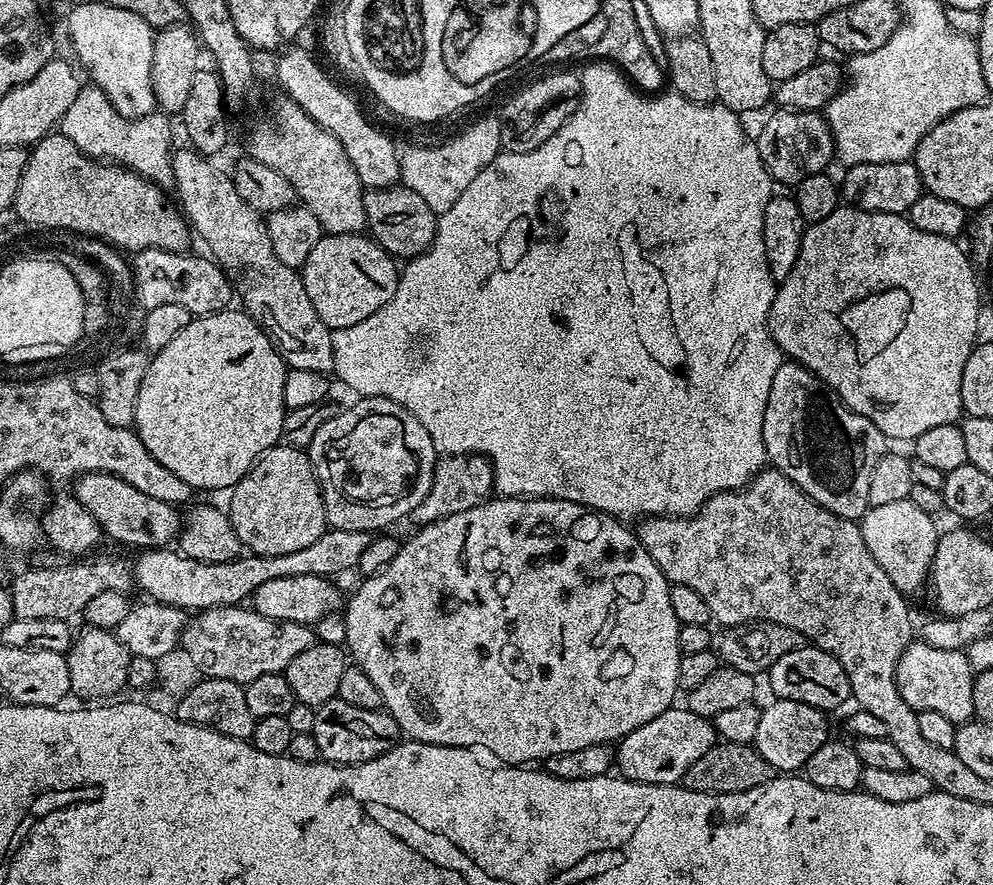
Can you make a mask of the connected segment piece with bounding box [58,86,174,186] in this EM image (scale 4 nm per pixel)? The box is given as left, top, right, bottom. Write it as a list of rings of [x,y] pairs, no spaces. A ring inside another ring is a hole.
[[[95,86],[81,87],[78,98],[70,110],[61,118],[58,130],[78,150],[88,156],[105,162],[115,162],[125,168],[132,169],[140,176],[144,176],[153,184],[168,186],[172,181],[172,124],[163,111],[154,110],[136,119],[122,115],[106,98],[101,88]]]

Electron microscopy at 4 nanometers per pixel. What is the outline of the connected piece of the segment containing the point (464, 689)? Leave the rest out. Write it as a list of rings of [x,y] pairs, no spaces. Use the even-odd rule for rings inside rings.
[[[500,496],[499,498],[489,498],[484,503],[474,506],[470,510],[462,510],[461,513],[451,514],[432,524],[425,524],[419,529],[417,536],[412,536],[407,541],[401,543],[398,554],[394,554],[394,562],[386,566],[380,572],[375,572],[372,576],[365,576],[359,582],[356,593],[352,597],[347,597],[344,612],[344,636],[348,639],[346,643],[347,651],[354,659],[355,667],[360,668],[378,686],[378,694],[382,694],[384,708],[395,718],[400,727],[401,733],[409,740],[421,740],[427,744],[437,744],[438,746],[450,746],[451,748],[485,748],[488,752],[493,752],[497,756],[497,761],[508,766],[528,766],[533,762],[543,762],[554,754],[566,754],[566,750],[582,750],[582,746],[594,746],[595,744],[607,744],[619,741],[621,736],[630,734],[638,730],[638,726],[646,726],[650,718],[658,718],[667,708],[673,707],[672,700],[678,693],[680,683],[678,682],[678,662],[682,655],[678,646],[678,630],[681,624],[678,618],[674,618],[674,606],[670,606],[670,585],[668,579],[658,570],[654,558],[646,554],[639,536],[631,527],[627,528],[627,523],[621,522],[617,517],[608,516],[604,512],[595,512],[593,508],[587,508],[574,502],[565,500],[554,500],[551,496],[534,496],[525,498],[522,496]]]

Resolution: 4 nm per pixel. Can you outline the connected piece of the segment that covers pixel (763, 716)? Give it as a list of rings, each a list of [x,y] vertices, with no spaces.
[[[789,700],[771,701],[761,709],[758,720],[758,734],[754,741],[754,747],[766,762],[780,774],[792,774],[797,770],[803,769],[804,764],[830,739],[828,732],[827,716],[821,709],[809,706],[804,702],[790,702]]]

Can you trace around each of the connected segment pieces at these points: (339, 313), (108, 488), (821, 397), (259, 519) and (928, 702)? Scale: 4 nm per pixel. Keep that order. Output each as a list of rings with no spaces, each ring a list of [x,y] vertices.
[[[355,232],[321,235],[318,246],[310,250],[299,274],[310,303],[318,310],[318,318],[333,330],[355,326],[362,318],[376,315],[378,309],[394,298],[394,290],[400,281],[398,264],[392,255],[371,235]]]
[[[84,472],[77,475],[74,493],[78,502],[96,519],[101,533],[107,539],[109,536],[120,544],[129,544],[135,550],[147,550],[169,547],[180,535],[182,516],[177,505],[150,498],[150,494],[142,494],[138,486],[130,486],[130,482],[109,472]]]
[[[785,359],[778,366],[778,374],[774,374],[774,382],[770,385],[770,398],[766,398],[766,414],[762,418],[762,438],[764,439],[764,455],[770,461],[771,467],[776,468],[782,474],[786,474],[786,478],[790,478],[790,482],[797,484],[811,500],[818,502],[826,510],[830,510],[847,520],[859,521],[864,513],[868,511],[870,474],[878,463],[878,458],[882,458],[885,454],[886,437],[882,434],[882,430],[878,430],[878,426],[874,426],[874,422],[870,422],[870,418],[850,410],[843,404],[839,396],[832,391],[830,386],[823,384],[815,374],[810,370],[806,370],[802,365],[797,364],[795,360]]]
[[[283,442],[277,444],[252,465],[252,469],[231,489],[230,496],[232,501],[226,504],[226,511],[234,526],[234,534],[238,534],[241,545],[249,553],[257,556],[294,554],[294,550],[302,550],[325,535],[324,495],[320,492],[320,480],[305,449],[291,448]]]
[[[922,638],[913,639],[906,646],[896,667],[898,694],[916,713],[922,710],[938,710],[946,714],[950,722],[967,724],[974,716],[974,671],[964,650],[937,650]]]

